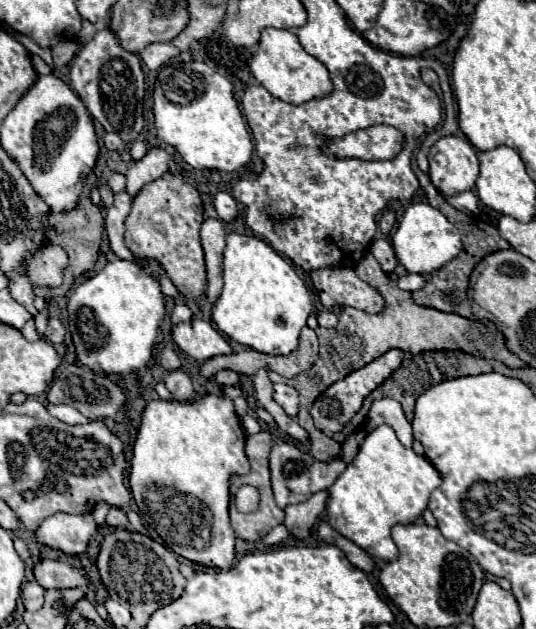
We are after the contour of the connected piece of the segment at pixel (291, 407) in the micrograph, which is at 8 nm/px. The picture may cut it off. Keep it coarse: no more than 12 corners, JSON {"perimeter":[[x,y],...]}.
{"perimeter":[[274,385],[272,399],[290,415],[298,413],[298,393]]}

